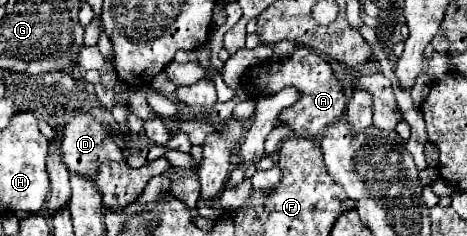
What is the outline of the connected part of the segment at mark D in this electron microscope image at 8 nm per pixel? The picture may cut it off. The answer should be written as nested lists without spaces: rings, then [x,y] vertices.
[[[80,114],[66,122],[64,136],[62,136],[62,150],[64,150],[64,162],[72,174],[84,174],[84,176],[94,178],[94,182],[100,186],[100,190],[104,194],[106,210],[110,210],[110,212],[128,208],[142,194],[142,190],[150,178],[166,174],[172,168],[166,158],[158,158],[154,162],[144,164],[138,170],[132,170],[124,162],[122,152],[120,152],[118,144],[112,140],[112,136],[90,114]]]

